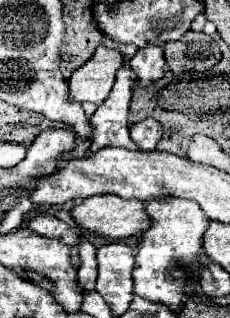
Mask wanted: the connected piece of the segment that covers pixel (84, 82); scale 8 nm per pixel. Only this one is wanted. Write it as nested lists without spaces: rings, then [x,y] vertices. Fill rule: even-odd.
[[[99,46],[95,54],[77,70],[73,70],[67,80],[69,100],[73,102],[93,102],[101,104],[115,82],[115,72],[121,68],[125,56],[119,50],[109,50]]]

